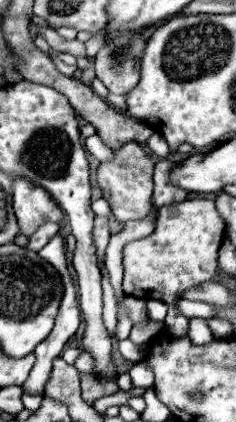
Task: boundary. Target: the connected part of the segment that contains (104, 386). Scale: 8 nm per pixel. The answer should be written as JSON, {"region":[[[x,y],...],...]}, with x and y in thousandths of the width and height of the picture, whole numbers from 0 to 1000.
{"region":[[[343,884],[339,905],[343,936],[377,960],[390,960],[407,945],[424,945],[441,936],[475,936],[475,931],[500,927],[492,903],[424,908],[424,898],[407,898],[407,889],[390,889],[390,884]]]}

